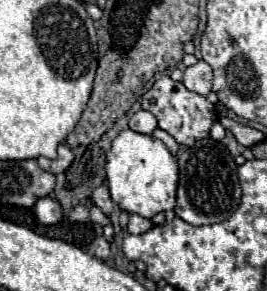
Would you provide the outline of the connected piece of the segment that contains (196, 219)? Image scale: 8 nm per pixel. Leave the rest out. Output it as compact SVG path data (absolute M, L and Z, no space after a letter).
M200 139L196 145L178 153L180 183L178 183L178 203L174 213L190 225L210 225L226 221L240 205L240 185L238 185L238 165L234 163L230 151L214 141Z

